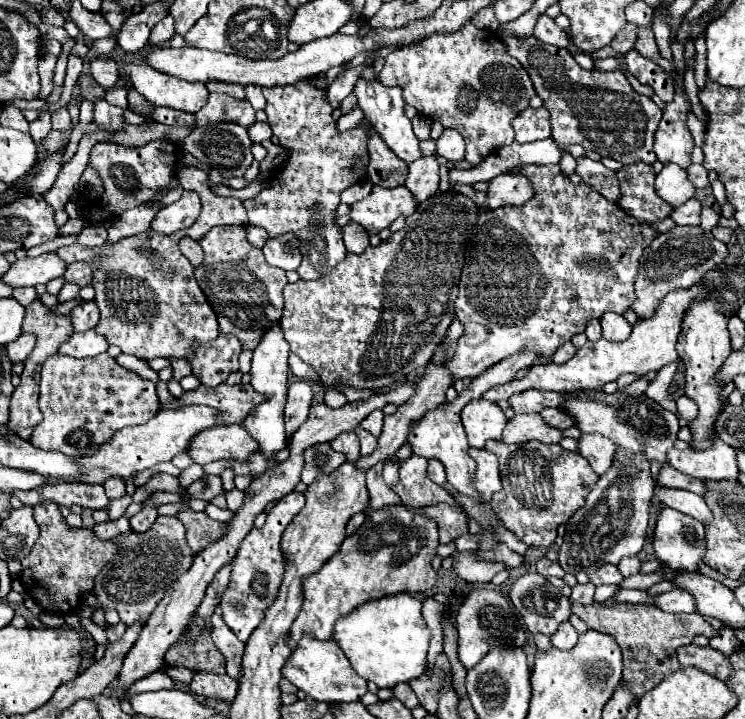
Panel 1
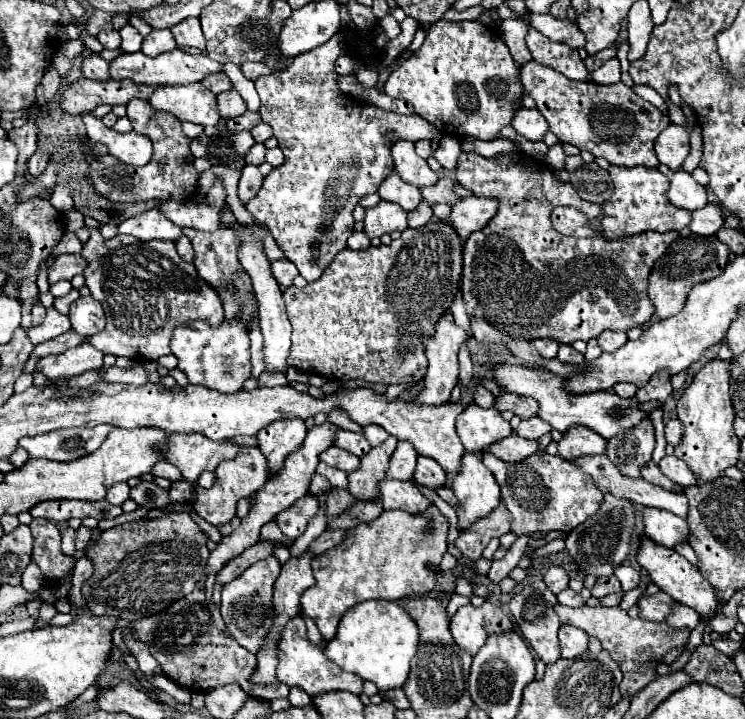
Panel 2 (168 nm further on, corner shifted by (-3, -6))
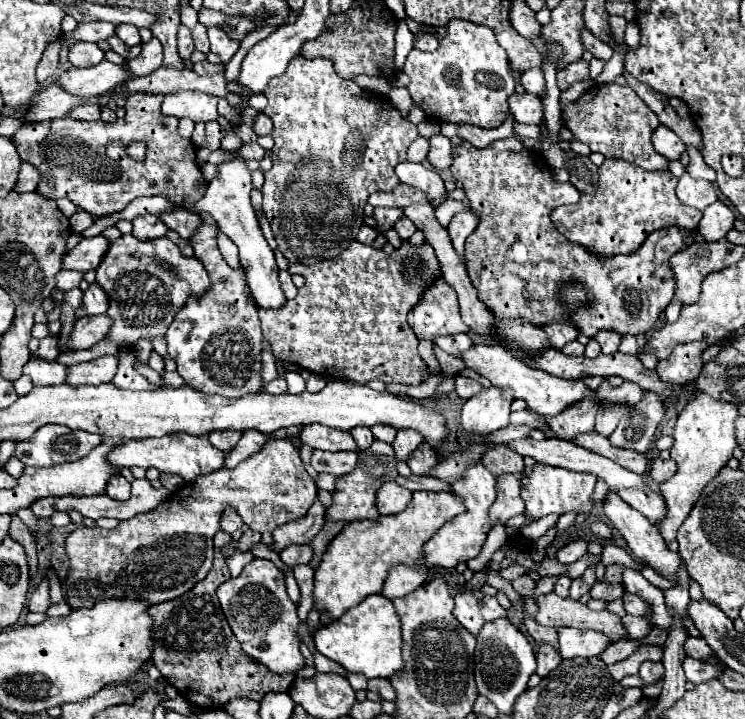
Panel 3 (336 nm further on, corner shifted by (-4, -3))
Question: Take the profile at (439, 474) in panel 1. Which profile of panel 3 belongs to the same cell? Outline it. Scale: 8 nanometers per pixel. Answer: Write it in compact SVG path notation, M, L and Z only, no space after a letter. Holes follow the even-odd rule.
M421 443L407 459L407 465L413 475L427 475L437 463L439 463L437 451L429 443Z

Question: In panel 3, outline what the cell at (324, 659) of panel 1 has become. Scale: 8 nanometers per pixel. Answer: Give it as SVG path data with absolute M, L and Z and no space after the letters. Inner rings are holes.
M251 561L239 577L219 585L217 597L237 641L249 657L267 665L273 673L293 673L305 667L297 639L297 605L287 595L283 573L271 561Z

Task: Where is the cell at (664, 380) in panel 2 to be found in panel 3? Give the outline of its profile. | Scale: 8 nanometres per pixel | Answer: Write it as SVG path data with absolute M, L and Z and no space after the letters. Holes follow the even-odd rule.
M683 343L673 349L669 359L659 359L657 371L661 381L671 385L687 385L695 381L703 369L701 355L707 351L703 343Z

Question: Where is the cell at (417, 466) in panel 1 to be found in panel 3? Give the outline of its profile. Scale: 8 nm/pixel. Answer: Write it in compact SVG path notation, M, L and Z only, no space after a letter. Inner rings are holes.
M389 481L377 491L375 505L379 515L395 515L403 511L409 501L411 501L411 491L399 487L395 481Z

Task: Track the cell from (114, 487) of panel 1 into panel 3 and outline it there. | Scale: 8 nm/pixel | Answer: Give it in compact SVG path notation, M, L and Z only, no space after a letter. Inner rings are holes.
M119 473L119 475L113 475L107 483L107 489L105 493L115 499L115 501L127 501L131 497L131 483Z

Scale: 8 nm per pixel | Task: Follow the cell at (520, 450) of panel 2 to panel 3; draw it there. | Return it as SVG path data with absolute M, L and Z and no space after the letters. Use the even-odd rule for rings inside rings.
M489 445L483 465L493 473L493 477L499 477L503 473L521 473L523 471L523 457L511 451L503 445Z

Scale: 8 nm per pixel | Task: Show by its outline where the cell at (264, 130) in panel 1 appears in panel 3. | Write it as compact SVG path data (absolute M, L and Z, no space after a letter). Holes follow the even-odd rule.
M265 113L255 115L255 119L253 119L253 131L257 135L269 135L271 133L271 119Z

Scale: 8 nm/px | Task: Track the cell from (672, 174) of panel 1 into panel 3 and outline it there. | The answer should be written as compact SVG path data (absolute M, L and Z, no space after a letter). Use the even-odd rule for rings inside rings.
M683 173L677 185L677 197L681 203L703 211L705 207L717 201L717 191L713 183L705 179L693 179L689 173Z

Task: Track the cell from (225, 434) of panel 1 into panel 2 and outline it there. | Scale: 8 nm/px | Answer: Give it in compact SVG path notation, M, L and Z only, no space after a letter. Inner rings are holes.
M172 434L170 442L162 446L168 462L182 470L182 478L196 482L204 470L216 470L224 460L238 456L242 446L232 440L210 440L202 434Z

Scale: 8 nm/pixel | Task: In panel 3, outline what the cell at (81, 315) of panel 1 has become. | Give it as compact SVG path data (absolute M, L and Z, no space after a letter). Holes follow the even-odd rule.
M91 283L89 289L85 291L83 307L87 309L87 315L101 315L101 313L105 313L107 307L109 307L107 293L101 291L101 287L97 283Z

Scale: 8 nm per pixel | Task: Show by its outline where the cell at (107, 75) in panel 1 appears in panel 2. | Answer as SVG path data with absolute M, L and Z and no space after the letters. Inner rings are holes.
M96 54L84 58L82 74L84 74L84 78L98 80L98 82L108 82L108 80L112 80L112 78L110 78L110 62L106 62L104 58L100 58L100 56L96 56Z

